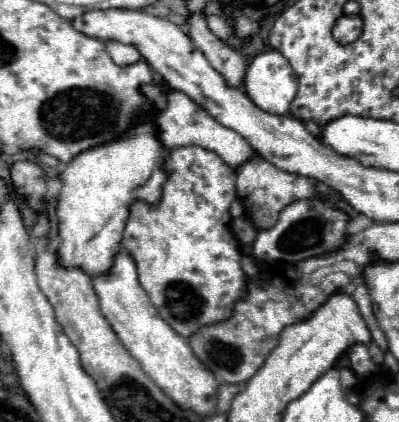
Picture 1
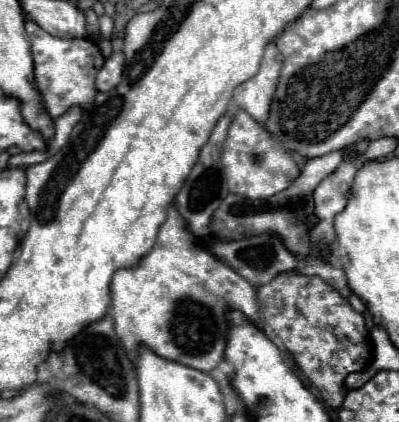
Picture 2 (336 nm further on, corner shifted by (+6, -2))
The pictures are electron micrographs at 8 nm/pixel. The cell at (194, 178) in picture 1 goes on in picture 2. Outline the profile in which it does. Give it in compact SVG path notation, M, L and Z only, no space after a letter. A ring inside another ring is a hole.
M172 200L168 208L168 218L160 226L158 240L152 250L140 258L136 268L120 268L112 276L112 318L118 338L126 346L130 358L136 358L136 348L146 344L158 356L182 362L202 372L214 370L224 360L226 350L226 334L228 334L228 320L226 314L230 310L240 310L256 328L264 328L264 322L258 312L256 288L242 278L234 268L226 266L222 260L212 256L206 246L196 246L198 238L186 226L186 220L178 212L176 200Z

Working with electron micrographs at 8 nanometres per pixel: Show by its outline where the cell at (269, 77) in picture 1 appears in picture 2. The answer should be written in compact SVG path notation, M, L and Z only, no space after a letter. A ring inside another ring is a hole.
M268 44L260 72L234 90L234 104L262 124L268 120L270 104L278 86L278 72L282 70L282 58L278 54L278 48L274 44Z

